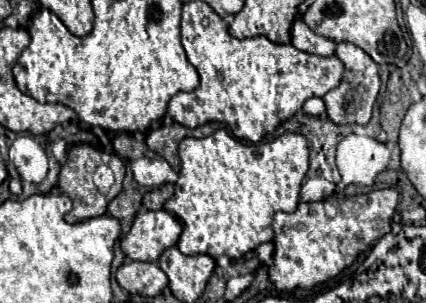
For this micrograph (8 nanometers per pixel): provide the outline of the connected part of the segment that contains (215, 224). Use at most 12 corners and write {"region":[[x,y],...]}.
{"region":[[180,143],[184,255],[240,259],[294,211],[308,143]]}

